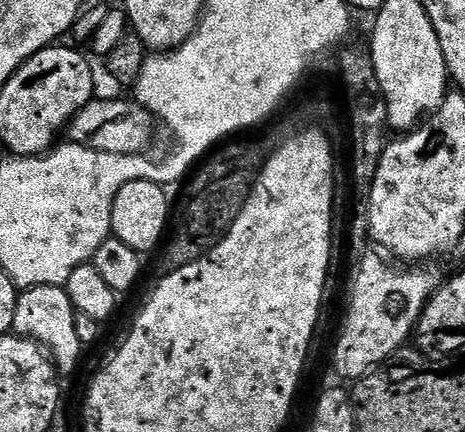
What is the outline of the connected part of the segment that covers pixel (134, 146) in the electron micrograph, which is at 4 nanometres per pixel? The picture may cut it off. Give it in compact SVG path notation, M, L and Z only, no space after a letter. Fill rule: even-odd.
M101 98L89 100L70 119L70 123L64 129L69 143L79 144L88 150L96 150L104 154L143 155L149 149L146 147L154 140L156 118L143 104L130 100L101 100Z

